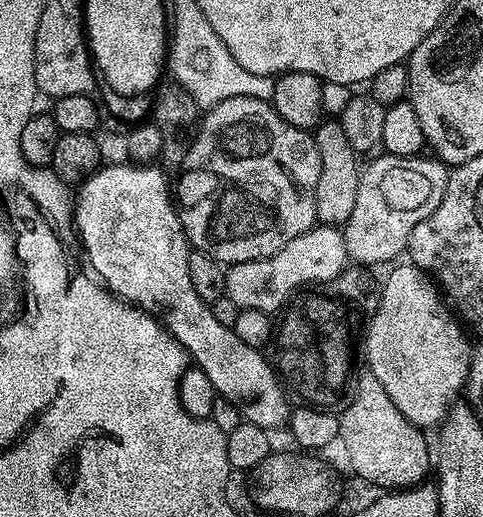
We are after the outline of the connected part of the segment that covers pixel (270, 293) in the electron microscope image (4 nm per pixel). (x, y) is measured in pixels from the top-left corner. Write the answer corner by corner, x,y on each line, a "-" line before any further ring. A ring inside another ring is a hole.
315,226
309,228
304,234
292,238
292,242
284,245
279,252
272,254
263,260
249,260
232,264
226,268
226,295
227,301
234,303
235,309
251,308
261,312
277,313
285,305
293,292
297,292
307,286
327,284
332,278
336,278
348,266
346,243
342,232
334,226

